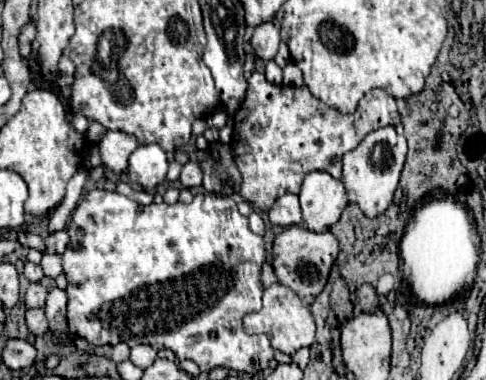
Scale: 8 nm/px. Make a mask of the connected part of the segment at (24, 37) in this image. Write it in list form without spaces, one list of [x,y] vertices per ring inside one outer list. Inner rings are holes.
[[[27,22],[23,28],[21,28],[21,34],[19,34],[19,48],[21,48],[21,56],[29,56],[31,54],[31,42],[35,38],[35,24],[33,22]]]

